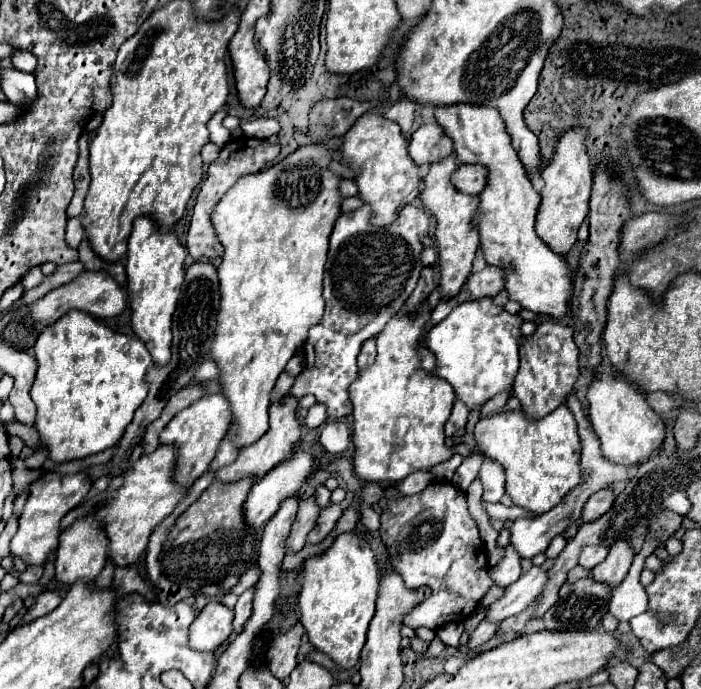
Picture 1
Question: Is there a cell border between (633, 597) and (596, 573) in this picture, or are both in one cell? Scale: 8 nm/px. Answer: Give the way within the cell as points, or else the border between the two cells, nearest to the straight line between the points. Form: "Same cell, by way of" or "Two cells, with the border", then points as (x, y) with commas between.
Two cells, with the border (612, 591), (615, 588), (618, 588), (623, 583), (623, 580), (627, 577), (634, 555)

